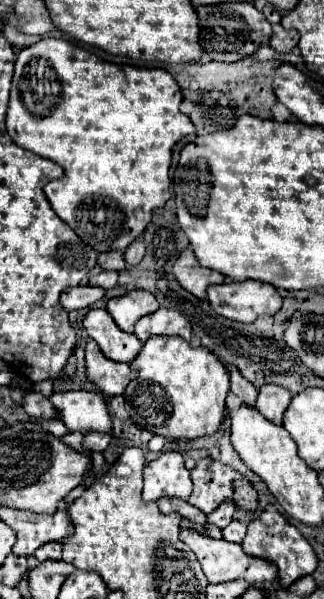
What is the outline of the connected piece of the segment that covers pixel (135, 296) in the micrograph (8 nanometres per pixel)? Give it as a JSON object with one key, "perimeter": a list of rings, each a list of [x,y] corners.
{"perimeter":[[[132,290],[132,292],[124,294],[124,296],[110,298],[106,308],[112,314],[114,322],[120,326],[120,330],[132,334],[134,332],[134,324],[142,316],[148,316],[148,314],[156,312],[160,308],[160,304],[150,292],[146,292],[146,290]]]}

